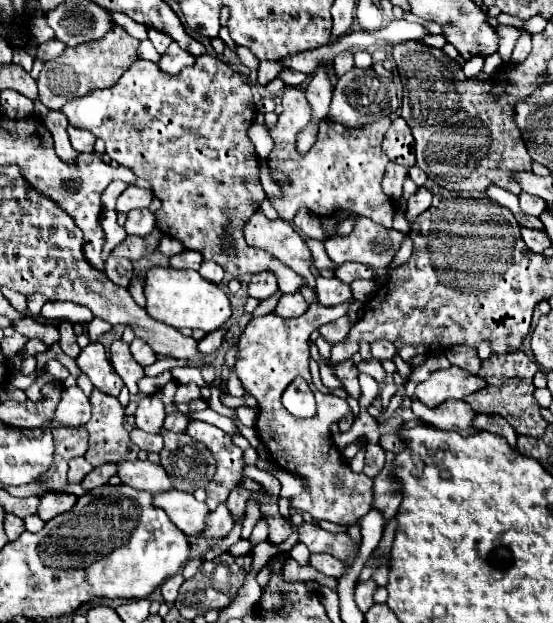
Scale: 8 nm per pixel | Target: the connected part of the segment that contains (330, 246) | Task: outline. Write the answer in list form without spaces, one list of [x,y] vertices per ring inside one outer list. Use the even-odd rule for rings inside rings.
[[[360,218],[354,232],[348,236],[330,236],[324,240],[328,256],[338,266],[344,262],[362,262],[376,268],[376,276],[386,274],[386,266],[398,252],[406,234],[398,230],[384,230],[384,226]]]

